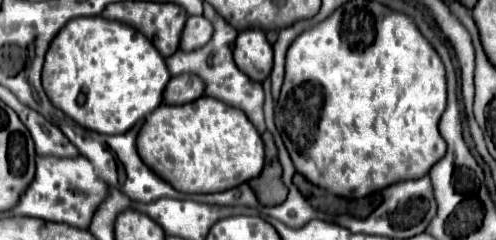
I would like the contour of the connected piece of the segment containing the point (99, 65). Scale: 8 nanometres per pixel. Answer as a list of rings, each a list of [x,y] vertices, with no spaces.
[[[102,16],[72,18],[52,40],[42,68],[42,86],[50,102],[74,122],[102,134],[124,134],[138,120],[154,112],[162,104],[162,92],[168,80],[170,72],[164,58],[158,56],[158,50],[142,32],[116,20],[104,20]]]

